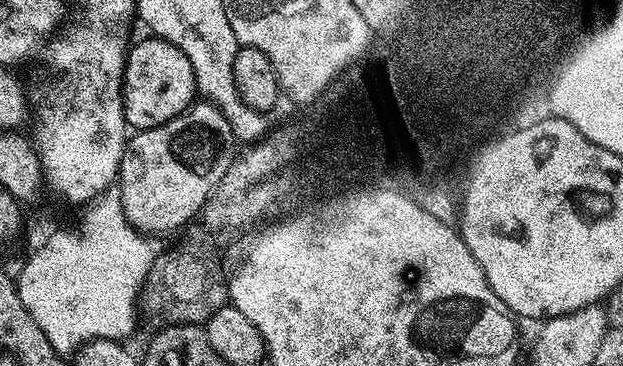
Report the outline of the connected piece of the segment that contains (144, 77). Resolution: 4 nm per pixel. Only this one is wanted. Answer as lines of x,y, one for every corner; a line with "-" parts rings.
147,38
126,54
126,68
122,76
122,110
126,113
126,125
135,131
156,128
189,110
196,98
194,73
188,56
180,48
162,38

